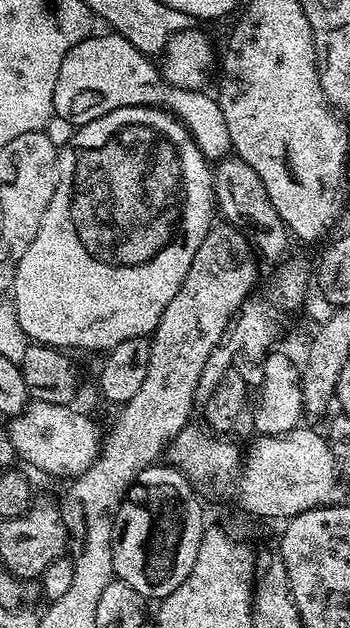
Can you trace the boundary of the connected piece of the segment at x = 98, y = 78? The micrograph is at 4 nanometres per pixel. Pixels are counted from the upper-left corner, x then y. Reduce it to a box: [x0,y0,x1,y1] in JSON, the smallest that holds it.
[54,33,232,160]

